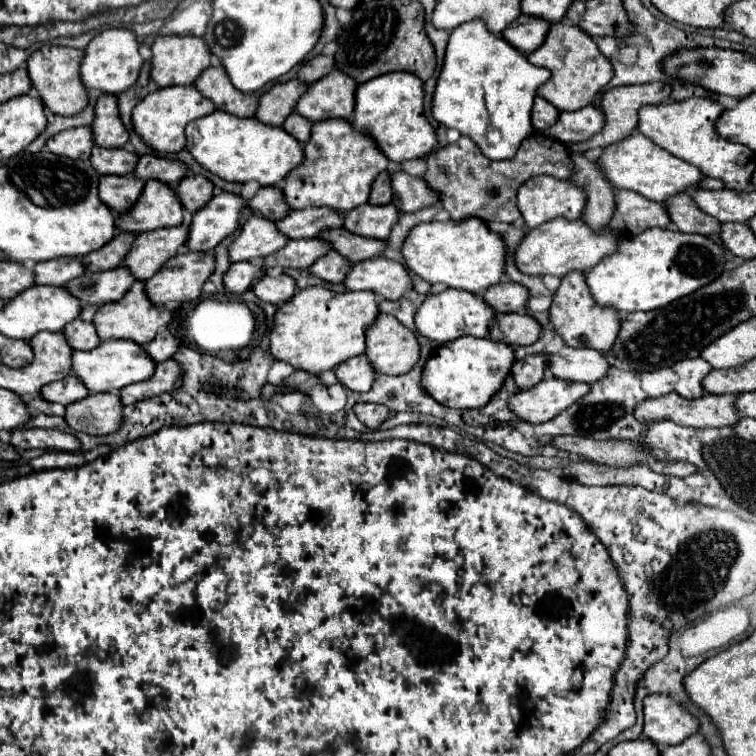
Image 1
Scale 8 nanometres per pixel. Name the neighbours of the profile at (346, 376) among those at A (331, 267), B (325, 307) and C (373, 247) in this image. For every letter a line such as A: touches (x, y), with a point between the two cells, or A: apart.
A: apart
B: touches (348, 359)
C: apart

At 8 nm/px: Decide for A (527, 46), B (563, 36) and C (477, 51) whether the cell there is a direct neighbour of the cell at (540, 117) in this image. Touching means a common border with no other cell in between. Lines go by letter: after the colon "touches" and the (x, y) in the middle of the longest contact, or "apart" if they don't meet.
A: apart
B: touches (549, 103)
C: touches (531, 115)

